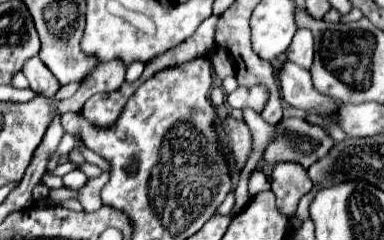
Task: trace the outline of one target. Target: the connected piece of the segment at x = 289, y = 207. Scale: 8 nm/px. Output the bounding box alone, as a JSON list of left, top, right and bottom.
[271,163,313,217]

